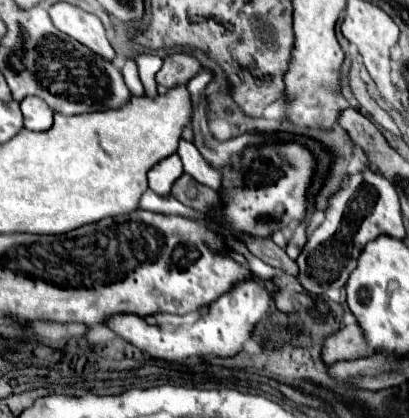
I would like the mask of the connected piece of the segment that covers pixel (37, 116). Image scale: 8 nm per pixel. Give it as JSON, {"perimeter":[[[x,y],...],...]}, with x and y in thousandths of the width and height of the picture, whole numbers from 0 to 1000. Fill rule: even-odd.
{"perimeter":[[[59,234],[49,244],[49,263],[59,278],[59,306],[83,316],[108,316],[127,301],[127,263],[103,244],[103,234]]]}

